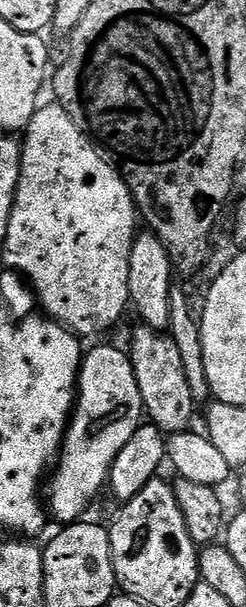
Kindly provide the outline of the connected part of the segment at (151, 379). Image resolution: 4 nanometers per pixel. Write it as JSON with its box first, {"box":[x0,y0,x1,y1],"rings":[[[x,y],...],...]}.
{"box":[130,324,196,435],"rings":[[[143,324],[137,327],[132,334],[130,357],[139,391],[142,392],[145,413],[149,421],[159,427],[165,435],[181,435],[187,431],[185,429],[196,412],[196,405],[186,381],[186,372],[182,368],[182,356],[178,352],[178,344],[174,344],[174,340],[167,333],[152,330]]]}

